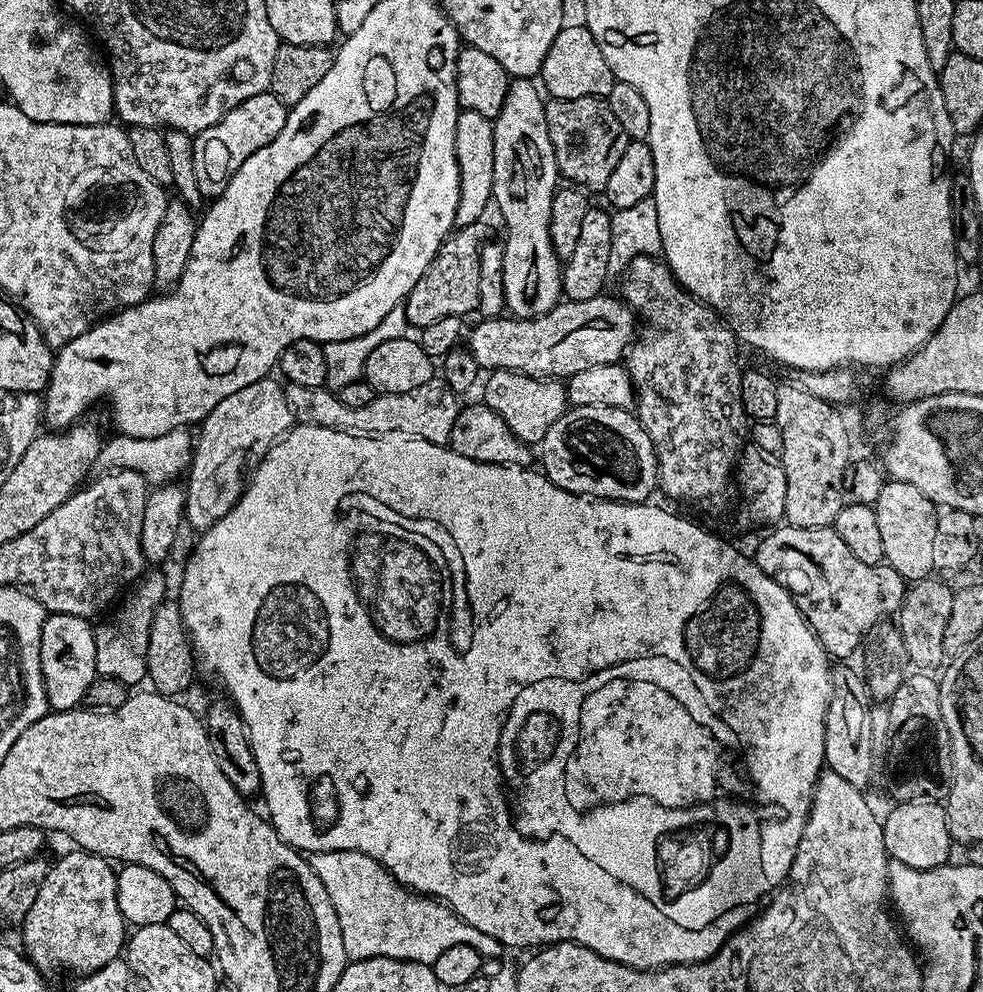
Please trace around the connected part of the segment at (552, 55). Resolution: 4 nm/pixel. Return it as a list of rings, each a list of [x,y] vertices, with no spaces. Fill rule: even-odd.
[[[568,22],[562,30],[558,30],[558,38],[554,38],[550,51],[546,53],[546,62],[542,62],[538,80],[543,91],[554,100],[591,96],[606,98],[618,83],[610,70],[610,62],[606,62],[606,57],[602,54],[602,46],[594,42],[594,34],[590,34],[587,23],[584,22]]]

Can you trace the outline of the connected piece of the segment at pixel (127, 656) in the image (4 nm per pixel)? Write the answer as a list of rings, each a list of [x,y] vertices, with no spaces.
[[[149,567],[123,593],[122,599],[111,609],[113,612],[109,611],[99,621],[101,624],[95,625],[94,662],[97,676],[114,678],[129,686],[145,683],[148,674],[146,650],[150,642],[150,622],[154,622],[154,610],[159,604],[164,603],[169,595],[168,584],[160,571],[159,567]]]

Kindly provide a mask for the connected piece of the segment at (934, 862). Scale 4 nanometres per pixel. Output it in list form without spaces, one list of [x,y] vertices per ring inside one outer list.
[[[906,800],[891,806],[893,808],[889,810],[888,817],[885,815],[882,820],[882,838],[889,860],[897,860],[904,866],[914,866],[914,870],[934,870],[949,863],[951,856],[948,855],[954,849],[954,841],[948,825],[948,809],[943,803],[935,800]]]

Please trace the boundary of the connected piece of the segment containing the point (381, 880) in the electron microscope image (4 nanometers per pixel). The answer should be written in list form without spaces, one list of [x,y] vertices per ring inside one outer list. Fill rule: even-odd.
[[[346,850],[314,852],[307,857],[307,862],[314,874],[318,874],[322,886],[326,886],[330,902],[334,902],[334,914],[338,914],[338,926],[342,926],[342,946],[349,961],[381,956],[432,965],[438,954],[442,954],[442,950],[450,950],[450,946],[472,946],[488,962],[492,962],[495,956],[505,955],[506,949],[498,942],[498,938],[490,938],[490,934],[474,930],[474,926],[470,926],[460,916],[455,916],[451,908],[439,900],[405,888],[378,861],[366,854]]]

